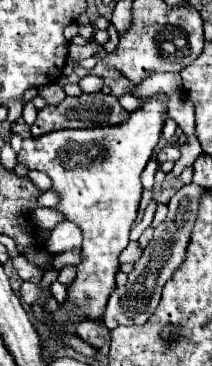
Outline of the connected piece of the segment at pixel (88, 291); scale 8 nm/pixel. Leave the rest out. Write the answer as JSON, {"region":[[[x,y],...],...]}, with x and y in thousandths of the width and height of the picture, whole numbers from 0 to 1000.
{"region":[[[703,265],[646,303],[608,314],[599,331],[571,342],[505,342],[505,347],[439,347],[439,352],[316,352],[316,358],[250,358],[203,374],[146,374],[108,385],[108,402],[80,423],[80,445],[118,451],[127,462],[175,462],[231,478],[259,522],[278,533],[278,555],[259,571],[392,631],[392,675],[382,675],[382,719],[363,719],[363,751],[335,779],[316,779],[316,839],[297,828],[288,877],[278,899],[325,899],[354,888],[354,866],[401,866],[401,872],[476,872],[495,855],[495,833],[514,806],[542,795],[542,757],[561,746],[561,691],[599,675],[608,664],[608,631],[618,615],[646,593],[656,571],[656,544],[665,544],[665,467],[684,462],[693,440],[712,434],[741,391],[759,352],[778,342],[797,303],[797,281],[741,265]]]}

